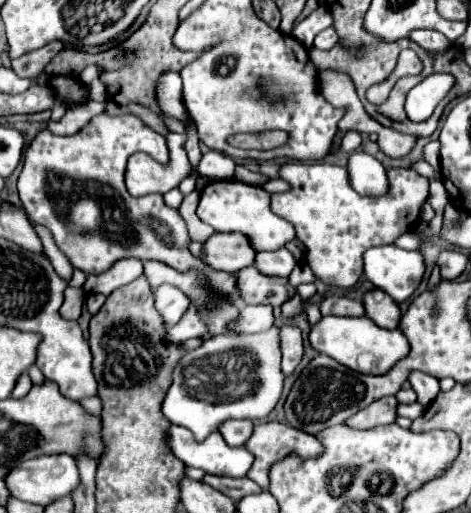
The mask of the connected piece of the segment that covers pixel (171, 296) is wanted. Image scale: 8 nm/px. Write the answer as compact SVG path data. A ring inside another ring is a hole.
M160 285L154 291L154 295L156 295L156 309L160 311L166 327L176 325L190 305L188 295L184 295L180 289L172 285Z

